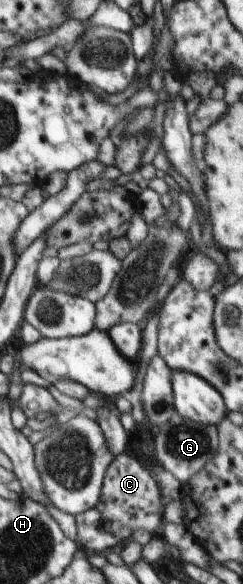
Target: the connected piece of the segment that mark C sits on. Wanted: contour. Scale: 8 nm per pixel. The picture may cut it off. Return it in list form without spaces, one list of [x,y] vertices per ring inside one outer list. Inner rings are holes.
[[[128,452],[116,455],[105,472],[102,492],[96,506],[75,516],[77,542],[86,550],[98,553],[128,540],[138,529],[153,534],[160,532],[165,506],[159,484],[148,468]]]

